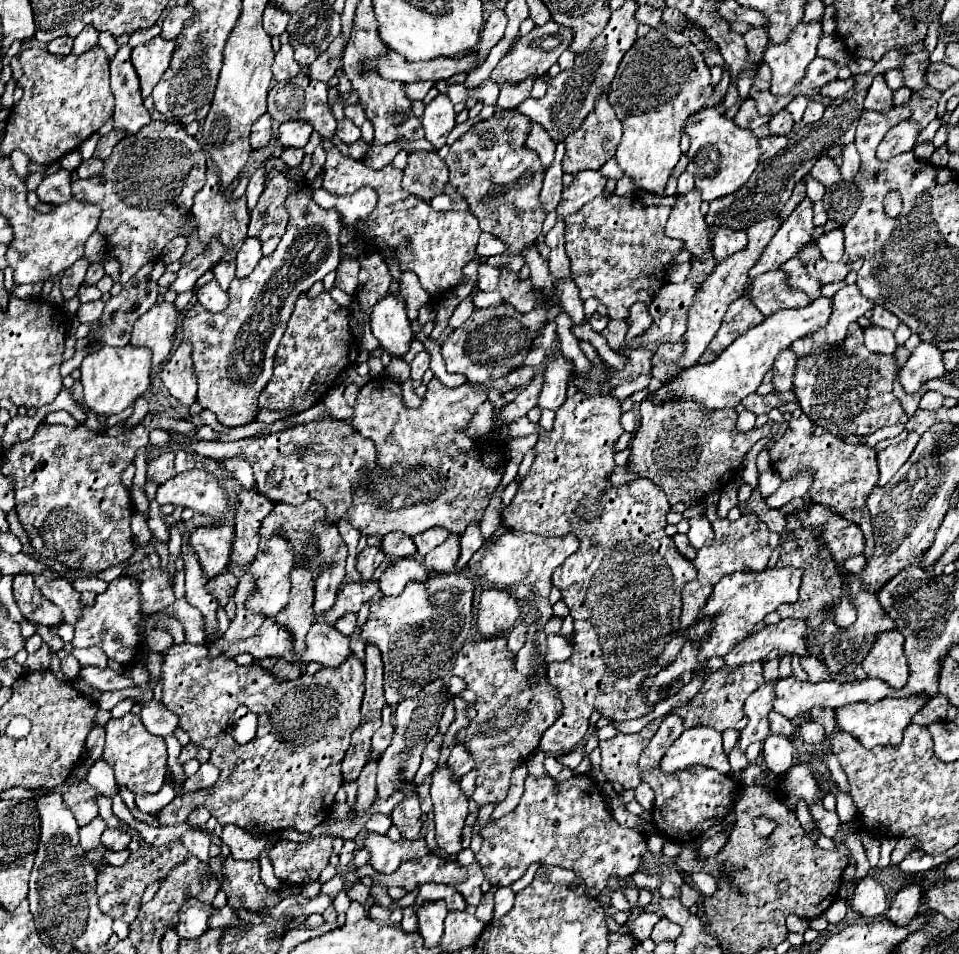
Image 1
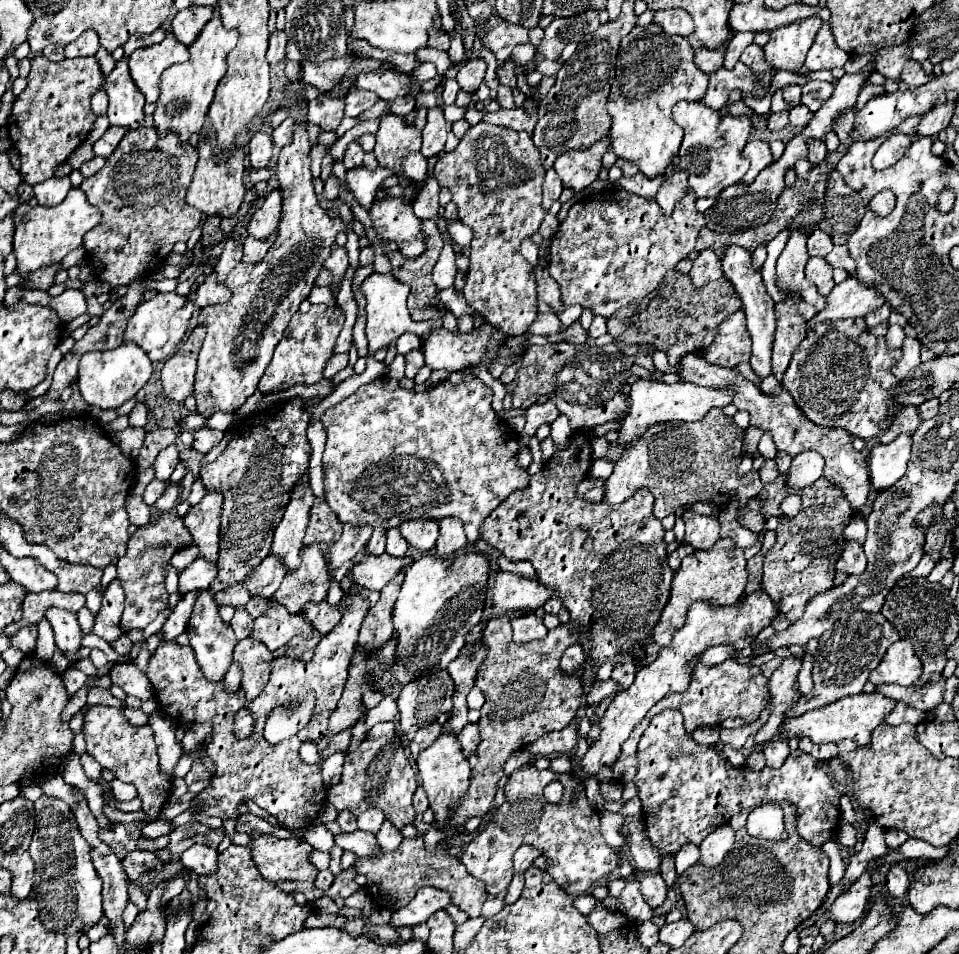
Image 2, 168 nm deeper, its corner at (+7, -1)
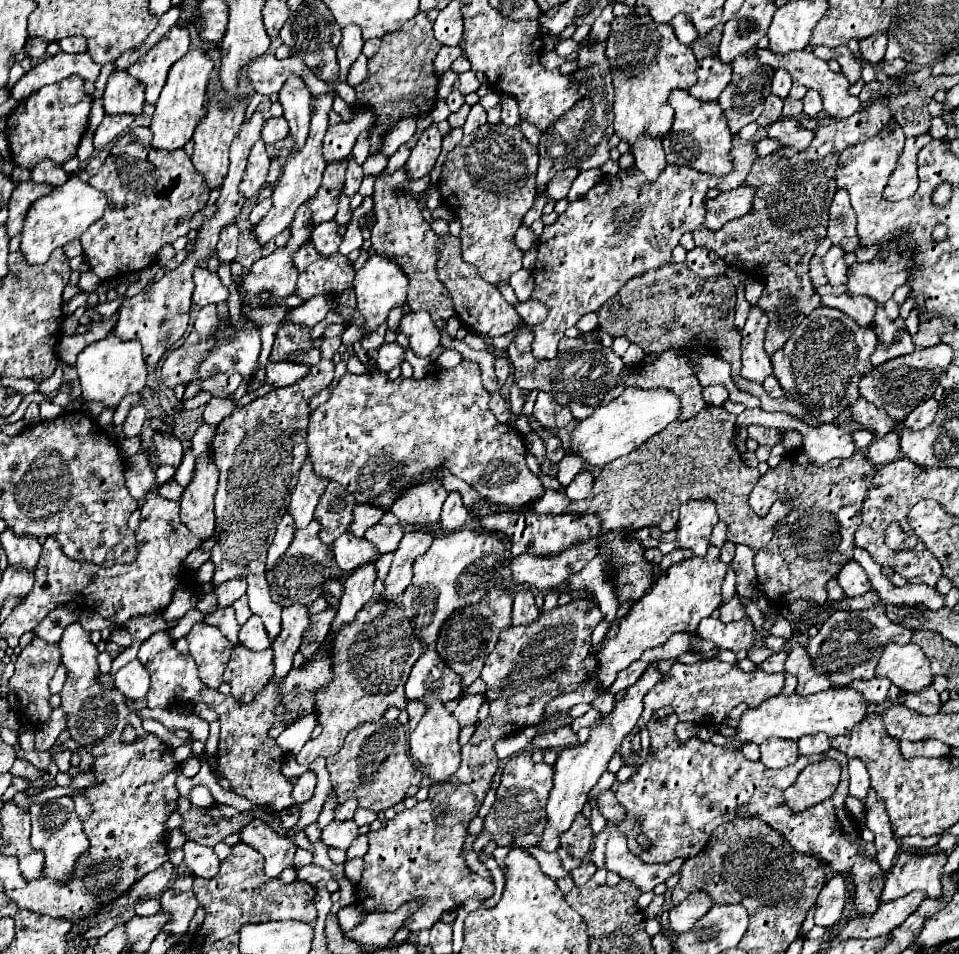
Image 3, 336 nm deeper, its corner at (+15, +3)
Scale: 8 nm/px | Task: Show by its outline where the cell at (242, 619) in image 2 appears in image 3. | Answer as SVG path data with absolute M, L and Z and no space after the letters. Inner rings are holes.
M250 616L248 622L240 626L238 640L242 646L246 646L250 650L264 650L264 648L270 648L270 644L272 644L272 640L266 636L266 630L258 616Z

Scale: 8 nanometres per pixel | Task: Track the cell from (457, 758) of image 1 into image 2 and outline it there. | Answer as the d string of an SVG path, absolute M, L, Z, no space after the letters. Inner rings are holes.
M468 722L460 732L458 732L458 740L464 748L464 756L468 758L480 744L480 734L478 734L478 724L472 724Z

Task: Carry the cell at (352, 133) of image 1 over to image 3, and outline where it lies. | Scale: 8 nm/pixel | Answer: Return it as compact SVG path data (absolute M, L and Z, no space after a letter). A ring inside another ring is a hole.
M348 156L348 172L346 172L346 180L344 180L344 192L348 196L352 196L358 188L360 188L360 182L362 182L362 168L356 164L354 156Z

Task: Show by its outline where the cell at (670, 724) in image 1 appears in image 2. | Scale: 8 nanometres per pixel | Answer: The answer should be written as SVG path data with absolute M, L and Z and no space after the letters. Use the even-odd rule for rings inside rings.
M664 710L656 714L646 728L646 732L640 738L638 744L638 774L634 778L634 784L638 788L638 796L642 800L644 820L648 826L648 838L658 848L660 856L676 854L684 844L700 844L710 832L714 832L718 826L728 824L728 820L748 808L758 806L758 802L772 802L772 800L788 800L794 806L798 806L798 834L812 846L822 846L826 840L836 838L836 830L840 826L840 798L848 792L850 784L850 772L844 760L832 758L826 762L826 766L818 766L818 760L802 750L794 750L788 760L782 764L780 770L764 766L762 770L752 770L748 766L732 766L726 762L714 746L700 746L696 744L684 730L682 714L680 710Z

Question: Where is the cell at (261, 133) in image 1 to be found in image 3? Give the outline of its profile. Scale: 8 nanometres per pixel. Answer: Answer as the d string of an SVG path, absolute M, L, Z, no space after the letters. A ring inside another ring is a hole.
M256 140L256 144L252 146L252 152L248 156L248 166L246 166L246 176L240 184L240 192L244 194L244 198L256 198L260 188L266 184L266 174L268 174L268 166L270 166L270 158L264 150L264 140Z

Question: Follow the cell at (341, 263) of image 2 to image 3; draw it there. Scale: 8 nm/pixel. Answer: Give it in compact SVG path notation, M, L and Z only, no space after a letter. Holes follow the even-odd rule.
M324 222L318 224L312 232L312 246L316 248L316 252L320 252L320 256L332 256L338 252L342 238L336 232L336 222Z

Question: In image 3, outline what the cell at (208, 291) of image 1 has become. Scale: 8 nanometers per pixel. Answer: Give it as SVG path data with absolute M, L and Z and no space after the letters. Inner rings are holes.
M198 266L194 272L194 294L192 294L192 302L198 306L206 306L206 304L220 304L224 300L228 300L228 288L220 282L216 272L210 272L208 268Z

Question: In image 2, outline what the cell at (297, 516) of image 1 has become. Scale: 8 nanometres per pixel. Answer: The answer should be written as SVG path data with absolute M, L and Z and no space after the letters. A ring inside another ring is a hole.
M316 498L312 510L310 510L310 524L308 524L308 532L304 538L304 544L322 544L322 546L330 546L340 538L342 532L342 522L338 520L338 516L332 512L332 508L326 504L326 500Z

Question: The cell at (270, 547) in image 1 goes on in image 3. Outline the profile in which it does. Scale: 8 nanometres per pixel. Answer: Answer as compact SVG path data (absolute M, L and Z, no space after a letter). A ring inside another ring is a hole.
M306 460L300 468L300 476L298 476L298 484L292 492L292 500L288 506L288 516L292 516L294 520L294 530L302 530L304 526L310 524L310 520L314 518L314 508L318 504L320 494L324 492L324 488L328 486L328 480L322 480L314 474L312 462Z

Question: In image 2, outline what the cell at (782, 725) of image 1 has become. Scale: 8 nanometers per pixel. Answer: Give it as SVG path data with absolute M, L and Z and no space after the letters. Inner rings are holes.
M854 612L854 616L848 622L850 624L846 626L834 626L832 630L826 632L826 640L820 640L818 650L814 654L814 668L812 668L814 688L808 696L802 696L796 708L792 708L792 712L788 712L784 718L806 710L822 708L850 694L864 692L864 684L868 682L870 672L880 664L890 644L900 640L896 628L888 624L888 620L880 612L878 614Z

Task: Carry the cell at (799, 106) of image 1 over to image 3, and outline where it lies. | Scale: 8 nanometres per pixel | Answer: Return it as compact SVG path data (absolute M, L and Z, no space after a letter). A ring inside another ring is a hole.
M776 70L774 74L774 80L772 80L772 94L780 96L782 100L788 96L788 90L792 88L792 80L788 76L788 72L784 70Z

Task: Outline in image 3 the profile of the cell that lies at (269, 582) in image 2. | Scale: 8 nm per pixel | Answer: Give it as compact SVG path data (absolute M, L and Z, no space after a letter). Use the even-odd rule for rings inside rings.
M286 514L280 524L278 524L278 530L276 530L276 536L268 548L268 556L266 556L266 568L272 568L280 556L284 556L284 552L288 550L292 538L294 538L294 528L292 528L292 518Z

